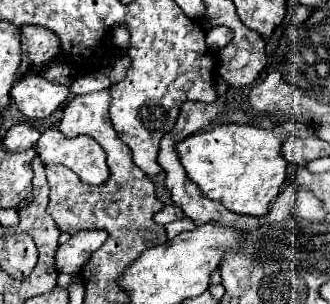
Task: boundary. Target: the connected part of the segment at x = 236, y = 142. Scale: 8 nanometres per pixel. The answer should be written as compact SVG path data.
M294 120L287 121L279 126L268 127L268 129L264 129L264 127L254 127L254 125L218 125L218 127L214 127L214 129L210 129L210 131L202 131L202 133L194 133L194 135L190 135L190 137L186 137L184 141L180 141L178 145L176 145L176 151L178 151L178 155L180 155L180 163L184 165L184 171L186 171L186 175L188 175L188 179L192 181L192 183L196 183L198 185L198 189L208 197L208 199L214 199L214 201L220 201L228 211L232 211L232 213L238 213L238 215L254 215L254 217L262 217L262 215L266 215L268 211L270 211L270 203L276 199L276 195L280 193L280 187L284 185L284 181L286 181L286 161L284 161L284 157L282 157L282 141L284 141L284 137L288 137L289 135L298 135L298 137L306 138L314 134L314 129L310 125L304 125L298 123Z

